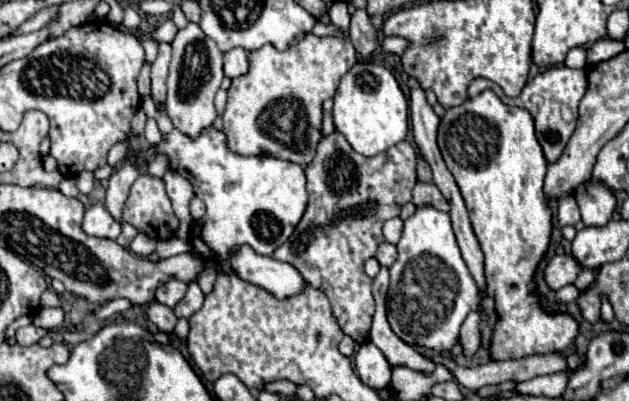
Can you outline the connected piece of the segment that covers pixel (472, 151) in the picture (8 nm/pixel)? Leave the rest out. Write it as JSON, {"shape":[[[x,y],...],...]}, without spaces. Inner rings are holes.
{"shape":[[[482,91],[476,99],[468,99],[464,105],[460,107],[452,107],[446,111],[446,115],[442,117],[440,121],[440,127],[438,127],[438,147],[442,151],[442,157],[446,161],[446,167],[448,171],[454,175],[456,179],[456,185],[460,187],[460,193],[466,201],[466,207],[468,207],[468,213],[470,213],[470,223],[472,223],[472,229],[474,229],[474,235],[480,243],[480,249],[484,253],[484,277],[486,277],[486,295],[494,299],[496,303],[496,313],[498,313],[498,321],[494,325],[494,331],[492,331],[492,339],[490,339],[490,357],[492,361],[506,361],[506,359],[522,359],[522,357],[530,357],[530,355],[548,355],[548,353],[562,353],[574,339],[576,335],[580,333],[580,323],[576,321],[576,317],[572,317],[570,313],[548,313],[544,307],[542,307],[542,301],[540,301],[540,295],[536,291],[536,267],[538,263],[542,261],[542,257],[546,255],[548,251],[548,245],[550,245],[550,235],[552,235],[552,211],[548,207],[548,201],[544,197],[544,175],[546,175],[546,157],[542,153],[542,147],[536,139],[536,133],[534,133],[534,119],[530,117],[530,113],[526,109],[520,109],[520,107],[508,107],[504,105],[492,91]]]}

